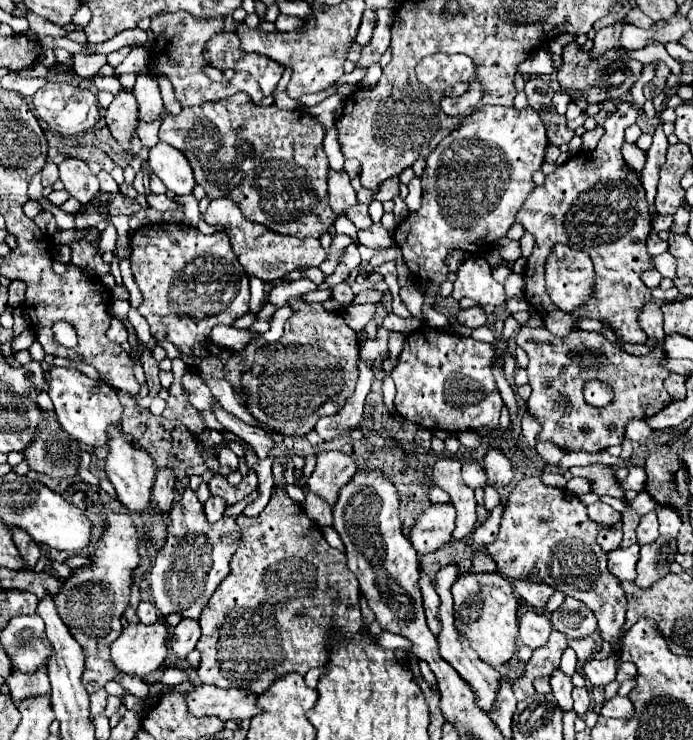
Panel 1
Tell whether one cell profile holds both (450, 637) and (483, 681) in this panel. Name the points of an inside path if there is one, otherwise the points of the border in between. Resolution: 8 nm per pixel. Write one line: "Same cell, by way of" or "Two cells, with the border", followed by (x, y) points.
Same cell, by way of (477, 675)

